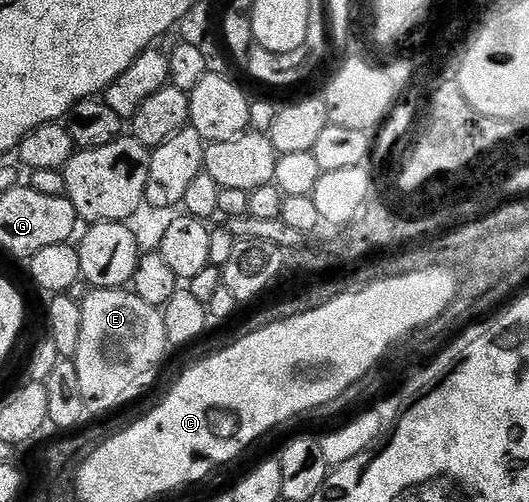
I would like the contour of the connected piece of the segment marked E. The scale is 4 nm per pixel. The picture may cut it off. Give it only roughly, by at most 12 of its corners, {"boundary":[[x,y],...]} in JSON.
{"boundary":[[90,288],[72,360],[86,410],[156,383],[164,312],[132,288]]}

